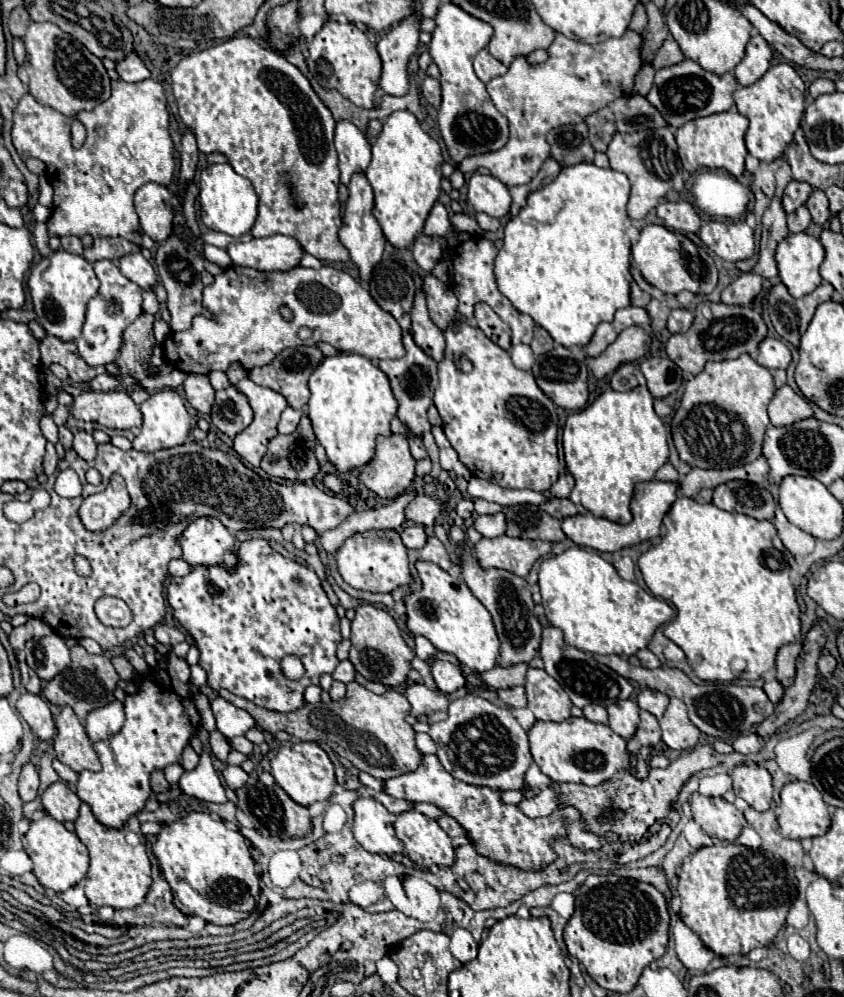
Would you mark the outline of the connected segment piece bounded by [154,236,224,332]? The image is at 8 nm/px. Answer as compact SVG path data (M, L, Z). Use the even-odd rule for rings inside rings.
M170 236L164 244L158 246L154 262L156 262L158 278L160 278L162 286L168 292L168 308L170 308L170 314L172 314L172 324L170 326L172 326L174 332L188 330L192 326L192 318L198 316L204 310L202 308L202 288L204 288L204 284L200 280L200 274L204 270L208 270L210 274L222 274L224 268L220 268L218 264L210 264L204 258L192 256L188 252L184 240L180 240L176 236Z

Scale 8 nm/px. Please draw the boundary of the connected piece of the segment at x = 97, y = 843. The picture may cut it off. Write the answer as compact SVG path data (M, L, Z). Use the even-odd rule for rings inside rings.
M82 804L80 816L74 824L76 824L76 836L90 852L90 868L80 882L80 888L84 890L86 898L90 900L90 906L96 906L96 908L112 906L116 910L140 906L150 890L152 878L150 878L150 858L146 854L144 834L140 832L138 818L130 816L120 830L106 828L92 816L90 808L86 804ZM126 832L136 832L140 836L140 844L136 844L136 846L128 844Z

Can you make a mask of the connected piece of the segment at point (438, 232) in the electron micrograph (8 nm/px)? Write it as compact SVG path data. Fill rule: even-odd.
M436 202L432 206L432 210L430 210L430 214L428 214L426 222L424 222L424 230L422 232L426 236L440 236L440 238L452 234L452 224L448 220L448 212L440 202Z

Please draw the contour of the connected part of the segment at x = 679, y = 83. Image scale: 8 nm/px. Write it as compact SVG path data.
M684 58L680 64L656 70L654 84L652 84L650 92L646 94L646 100L662 114L662 118L666 120L666 124L672 130L678 130L688 120L730 110L734 106L732 94L734 94L736 86L738 86L738 82L736 82L734 74L726 72L726 74L718 76L718 74L704 70L694 60Z

